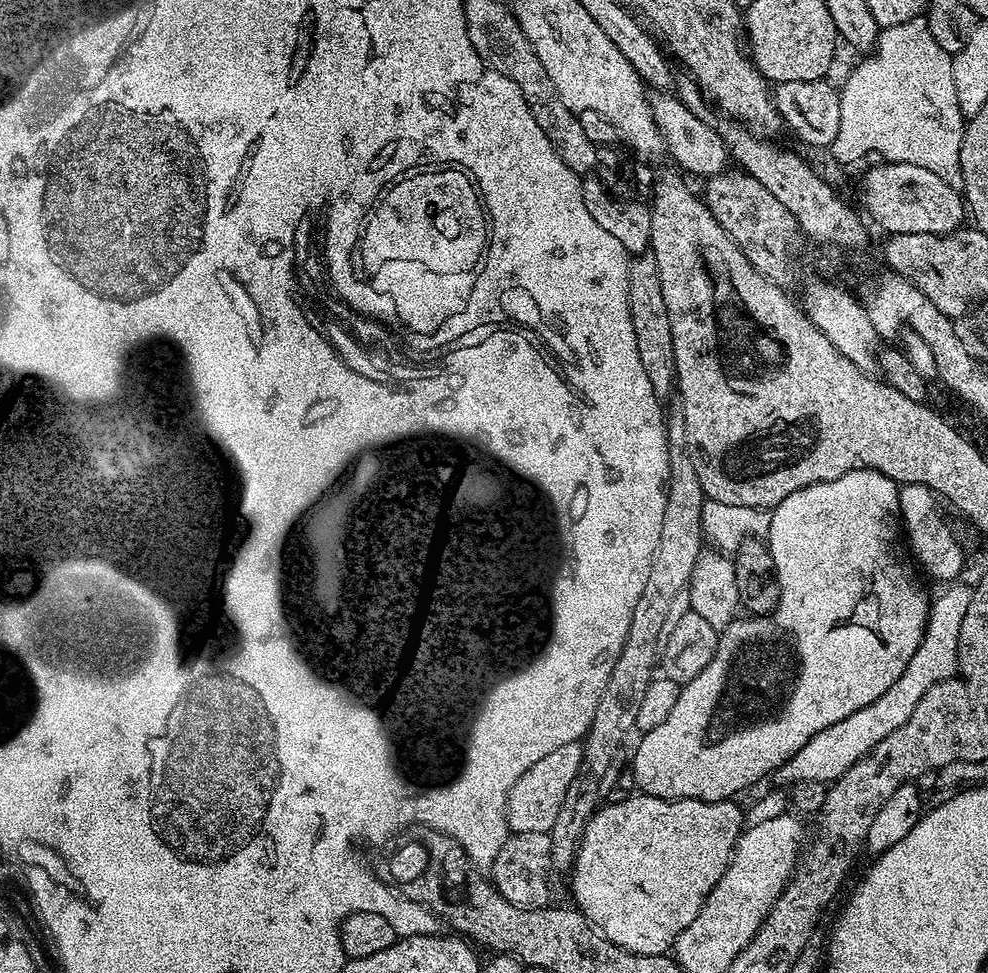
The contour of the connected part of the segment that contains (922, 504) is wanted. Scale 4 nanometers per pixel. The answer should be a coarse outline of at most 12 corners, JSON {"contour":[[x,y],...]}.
{"contour":[[900,488],[902,532],[934,579],[952,582],[964,548],[936,493]]}

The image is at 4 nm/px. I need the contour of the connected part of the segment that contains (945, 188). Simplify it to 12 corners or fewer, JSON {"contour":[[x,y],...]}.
{"contour":[[877,163],[863,211],[885,233],[944,236],[966,201],[922,166]]}

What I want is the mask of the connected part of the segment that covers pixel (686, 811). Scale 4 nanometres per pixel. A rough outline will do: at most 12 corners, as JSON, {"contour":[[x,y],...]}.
{"contour":[[735,799],[598,807],[570,869],[607,940],[663,956],[728,868]]}

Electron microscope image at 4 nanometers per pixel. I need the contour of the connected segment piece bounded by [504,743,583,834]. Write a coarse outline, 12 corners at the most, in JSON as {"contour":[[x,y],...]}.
{"contour":[[579,743],[534,762],[508,791],[513,833],[550,832],[579,774]]}

